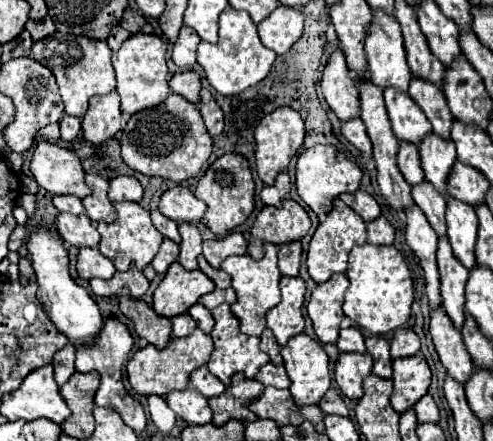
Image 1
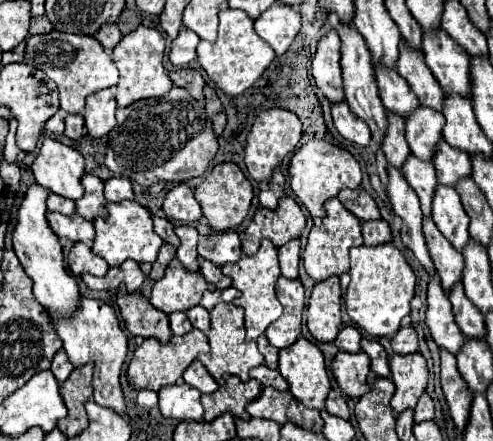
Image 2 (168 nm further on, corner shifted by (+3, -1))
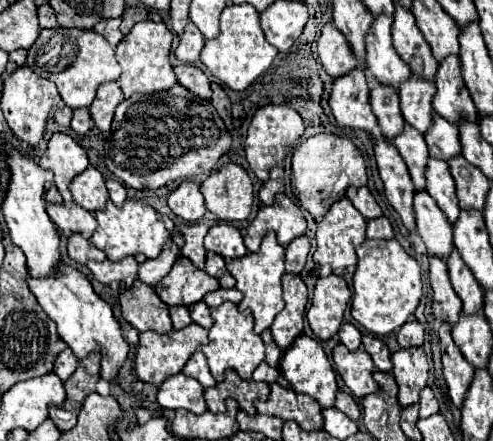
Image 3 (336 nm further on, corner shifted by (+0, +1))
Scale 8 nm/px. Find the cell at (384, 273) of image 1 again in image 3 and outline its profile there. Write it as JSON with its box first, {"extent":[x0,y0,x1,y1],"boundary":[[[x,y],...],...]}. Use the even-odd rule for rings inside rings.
{"extent":[351,239,421,337],"boundary":[[[365,239],[357,249],[357,271],[353,275],[351,315],[369,333],[381,337],[397,333],[413,315],[421,299],[421,269],[419,263],[405,253],[397,239]]]}

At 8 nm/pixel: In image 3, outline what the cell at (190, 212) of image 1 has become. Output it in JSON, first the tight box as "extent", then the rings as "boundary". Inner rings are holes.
{"extent":[169,181,207,221],"boundary":[[[183,181],[169,195],[169,209],[185,221],[199,221],[207,213],[199,185],[193,181]]]}

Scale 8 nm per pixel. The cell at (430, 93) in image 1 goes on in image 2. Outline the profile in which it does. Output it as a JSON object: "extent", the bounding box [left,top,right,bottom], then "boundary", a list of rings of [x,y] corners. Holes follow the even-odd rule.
{"extent":[396,39,444,111],"boundary":[[[404,39],[400,41],[400,59],[396,61],[396,71],[408,81],[408,85],[418,95],[422,105],[442,111],[442,99],[444,99],[442,87],[438,85],[436,77],[424,63],[424,55],[408,51],[408,47],[404,47]]]}

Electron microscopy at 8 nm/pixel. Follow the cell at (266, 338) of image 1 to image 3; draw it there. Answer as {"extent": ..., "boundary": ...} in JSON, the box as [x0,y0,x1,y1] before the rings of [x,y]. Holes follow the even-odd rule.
{"extent":[261,329,281,367],"boundary":[[[269,329],[267,331],[263,331],[261,333],[261,339],[263,339],[263,343],[265,343],[265,349],[267,349],[267,357],[265,357],[265,361],[271,365],[271,367],[277,367],[279,365],[279,359],[281,359],[281,349],[275,345],[275,341],[271,339],[271,333],[269,333]]]}

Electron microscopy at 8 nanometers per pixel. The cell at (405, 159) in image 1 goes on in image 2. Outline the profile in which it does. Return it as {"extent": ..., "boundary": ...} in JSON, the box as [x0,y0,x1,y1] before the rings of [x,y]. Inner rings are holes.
{"extent":[380,111,410,169],"boundary":[[[388,111],[386,117],[388,117],[388,131],[382,139],[380,149],[384,151],[390,167],[402,169],[402,163],[410,155],[410,147],[404,135],[404,119],[400,119],[400,115],[388,115]]]}

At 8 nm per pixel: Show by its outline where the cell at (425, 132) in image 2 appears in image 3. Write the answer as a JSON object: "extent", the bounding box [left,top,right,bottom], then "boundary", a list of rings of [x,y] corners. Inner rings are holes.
{"extent":[399,75,435,133],"boundary":[[[411,75],[411,81],[399,91],[401,113],[419,133],[427,133],[427,129],[433,125],[433,97],[435,83],[429,83],[417,75]]]}

